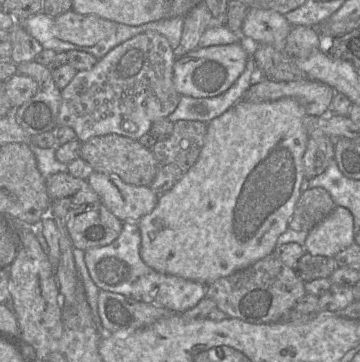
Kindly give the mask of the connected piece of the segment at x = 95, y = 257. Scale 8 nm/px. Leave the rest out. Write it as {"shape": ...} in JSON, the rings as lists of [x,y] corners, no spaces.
{"shape":[[[123,222],[120,235],[107,246],[85,251],[84,261],[96,286],[105,291],[122,294],[136,301],[164,307],[182,313],[205,297],[206,285],[178,276],[163,274],[147,266],[140,257],[141,234],[138,224]]]}

